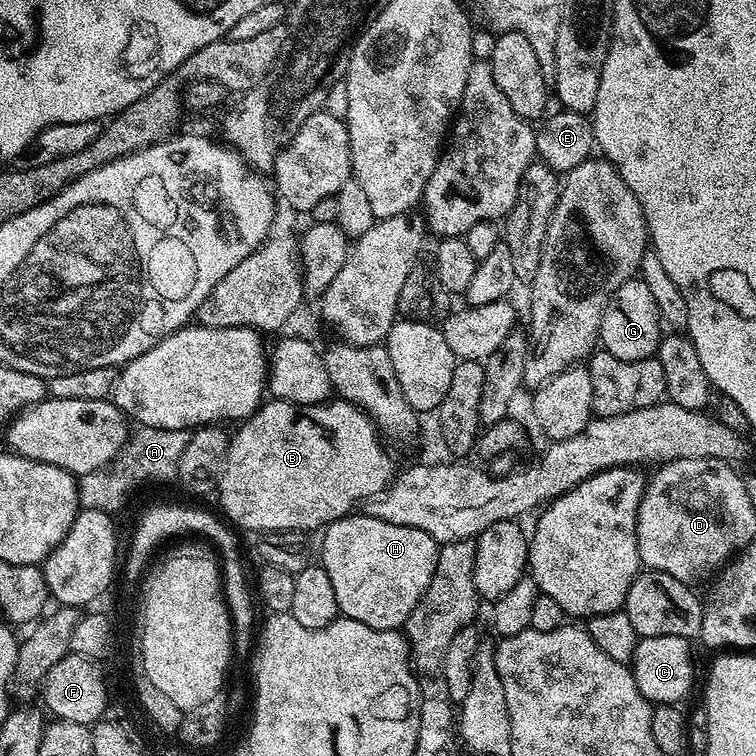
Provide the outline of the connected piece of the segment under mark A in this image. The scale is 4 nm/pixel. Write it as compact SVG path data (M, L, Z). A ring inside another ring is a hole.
M137 427L129 435L123 450L112 461L98 470L90 470L90 474L79 477L81 509L89 508L116 514L119 508L127 506L128 499L139 488L144 488L147 484L164 484L167 480L175 481L178 462L182 458L182 450L186 450L188 437L189 433L183 428L166 430Z

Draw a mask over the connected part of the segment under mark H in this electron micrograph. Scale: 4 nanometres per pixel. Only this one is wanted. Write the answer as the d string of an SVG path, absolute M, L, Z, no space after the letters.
M349 514L323 529L324 541L320 544L319 567L326 570L338 598L340 616L354 618L374 630L403 629L414 606L426 594L434 578L434 566L438 562L440 545L434 537L410 526L394 526L367 514Z

